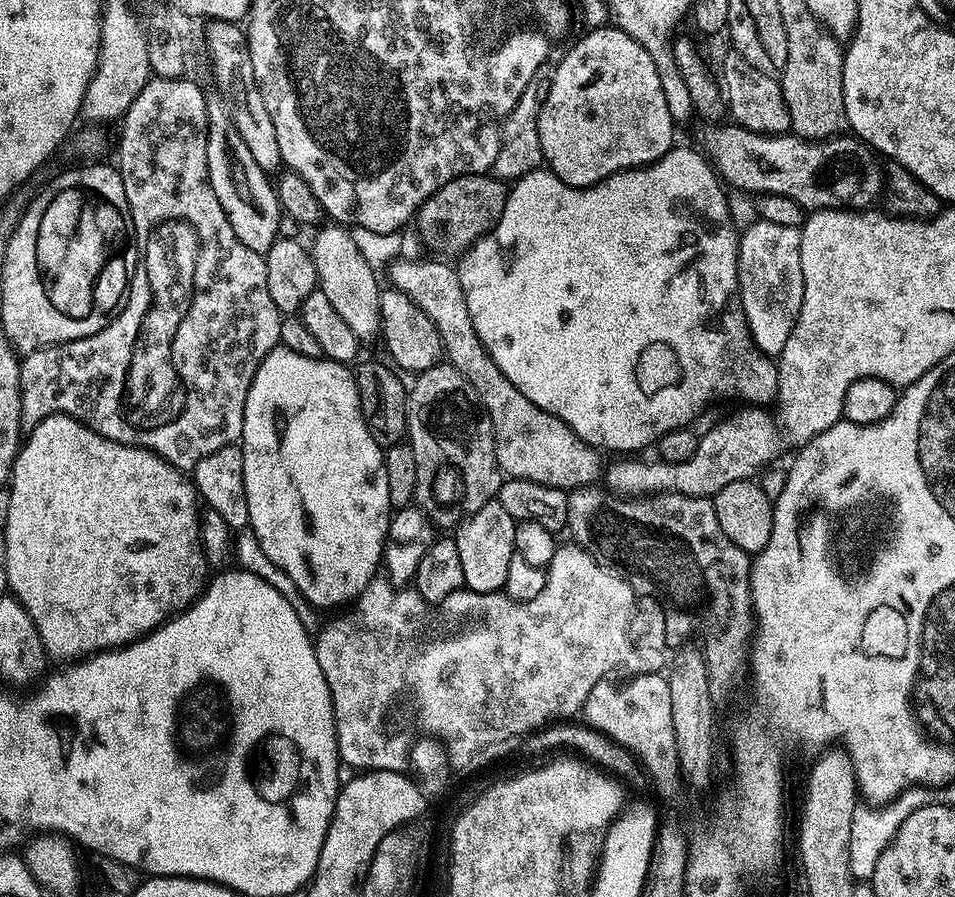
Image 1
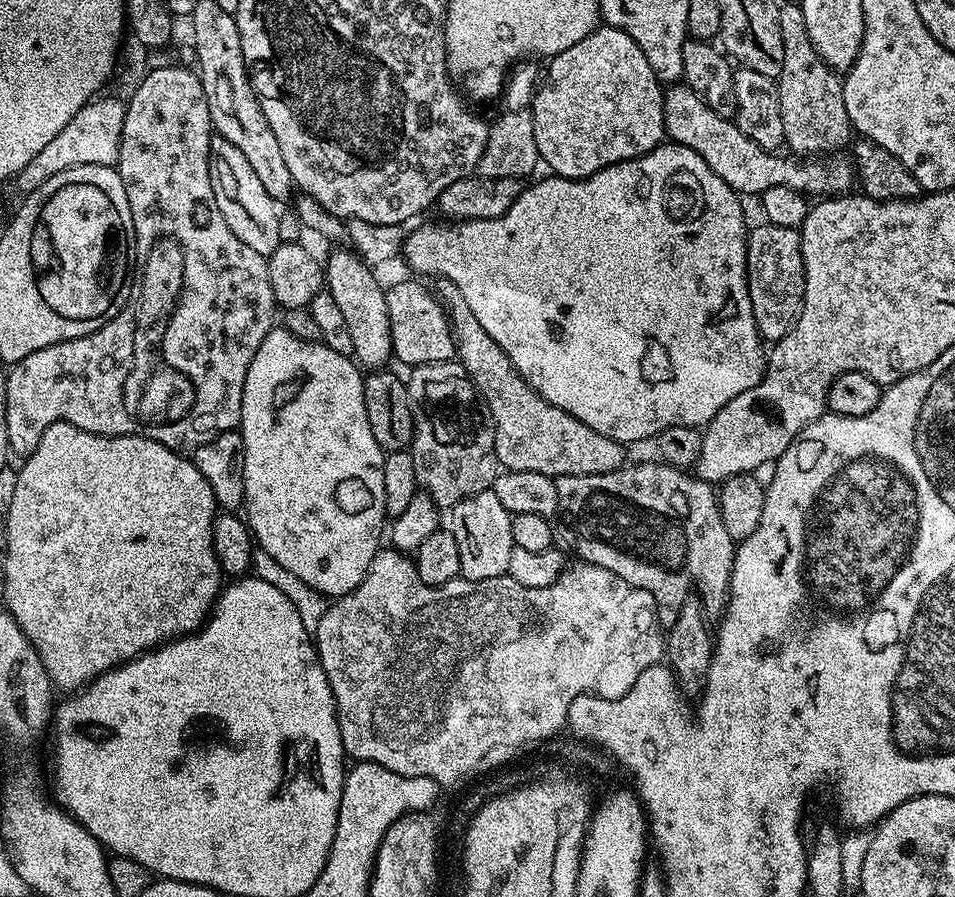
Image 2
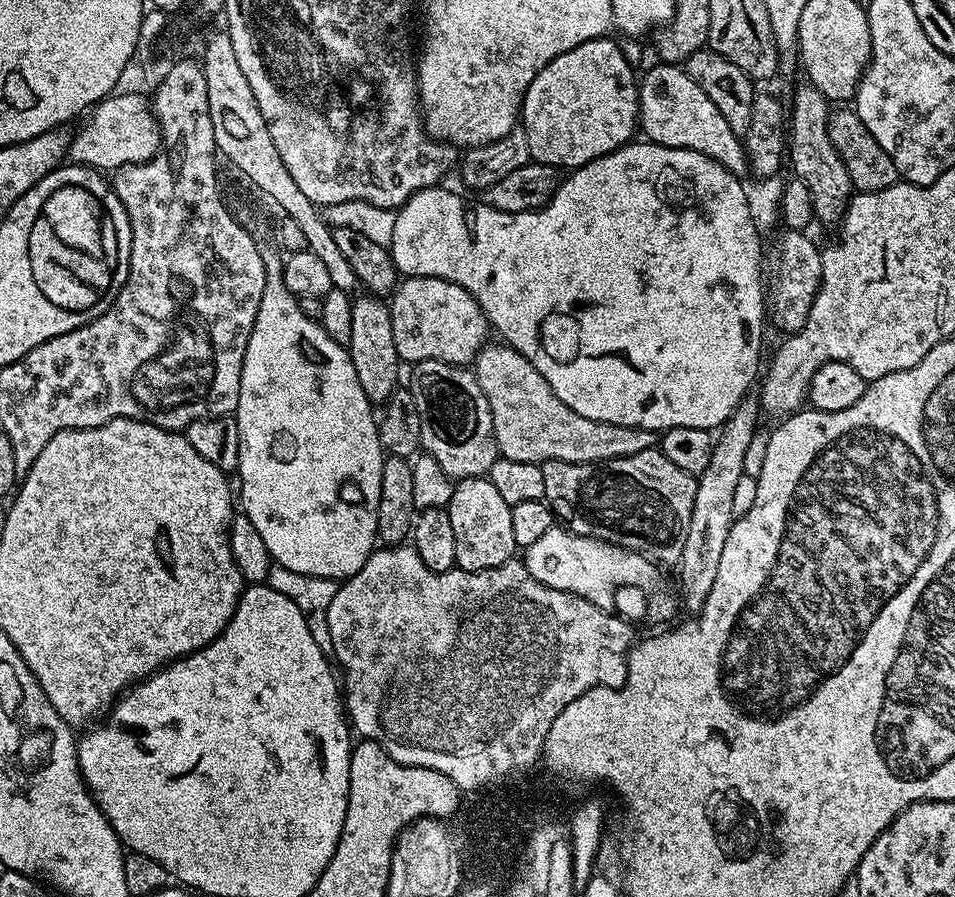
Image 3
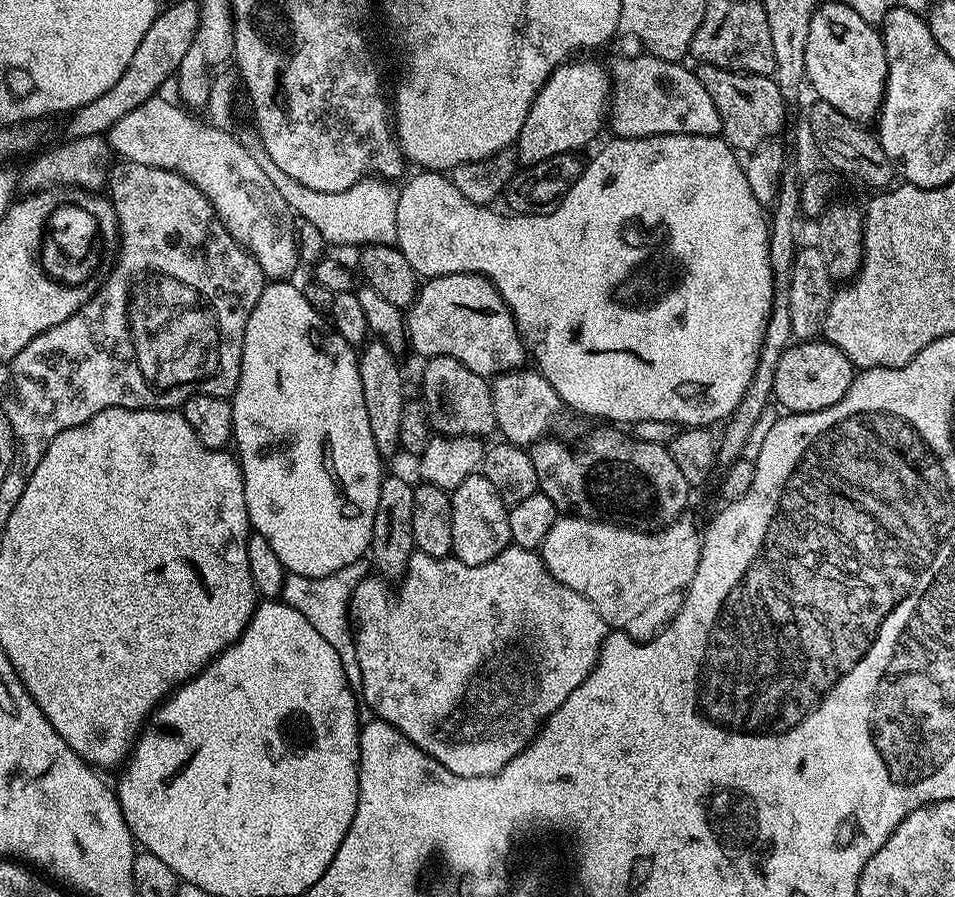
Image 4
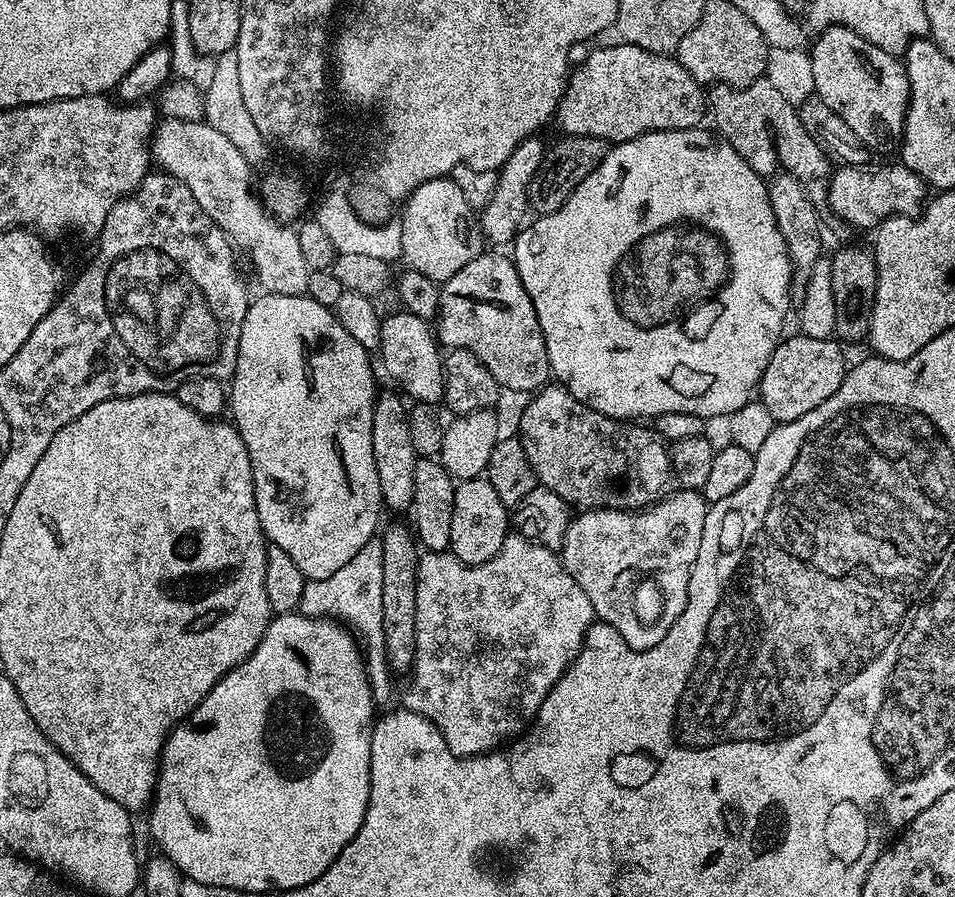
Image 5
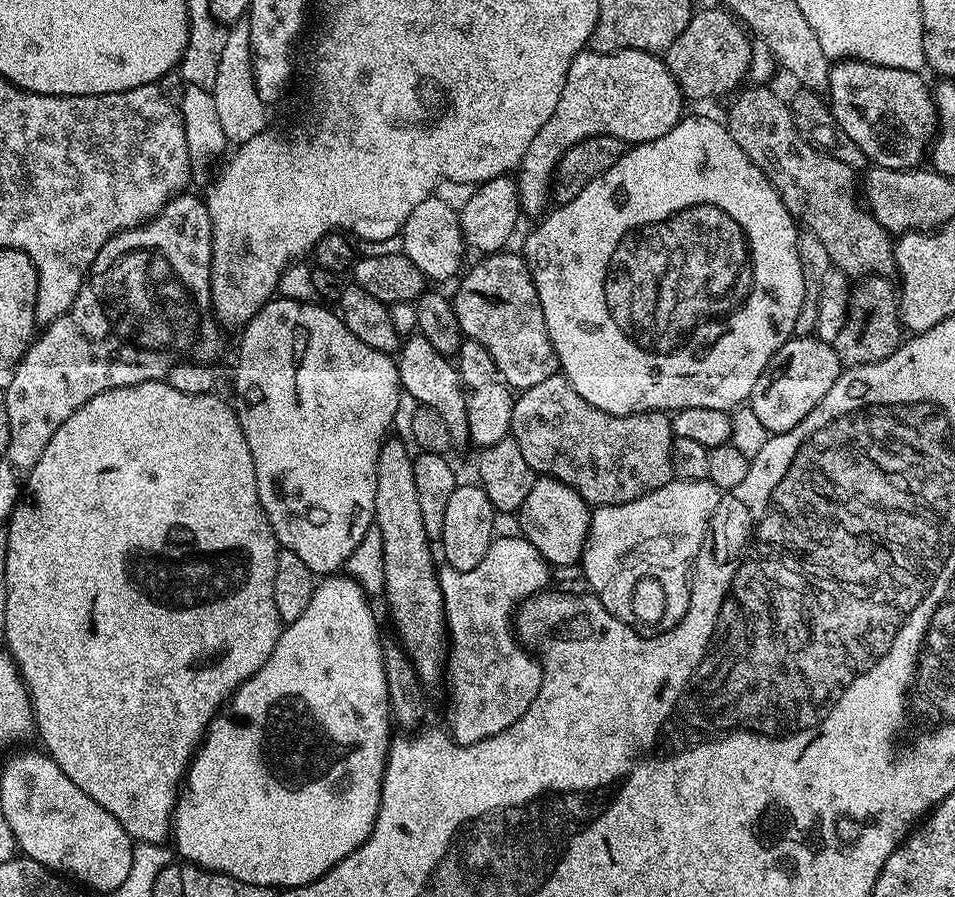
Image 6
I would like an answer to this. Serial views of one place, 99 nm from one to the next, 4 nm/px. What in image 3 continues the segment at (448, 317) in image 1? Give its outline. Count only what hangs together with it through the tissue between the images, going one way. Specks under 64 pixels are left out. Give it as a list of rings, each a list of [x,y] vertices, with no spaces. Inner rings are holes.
[[[489,343],[480,349],[474,361],[474,371],[478,386],[482,386],[482,394],[486,394],[486,402],[490,402],[490,418],[494,418],[494,438],[497,453],[505,460],[514,462],[530,462],[545,464],[548,460],[558,462],[574,462],[575,464],[603,464],[606,460],[626,458],[630,454],[638,454],[647,448],[657,447],[657,433],[645,428],[630,426],[614,426],[610,422],[594,422],[594,418],[582,418],[554,390],[550,390],[550,382],[538,374],[538,370],[525,356],[507,343]]]

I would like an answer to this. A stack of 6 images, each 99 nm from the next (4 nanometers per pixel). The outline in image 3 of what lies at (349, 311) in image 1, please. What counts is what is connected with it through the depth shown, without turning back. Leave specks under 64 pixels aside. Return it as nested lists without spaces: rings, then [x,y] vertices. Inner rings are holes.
[[[371,294],[356,296],[352,301],[352,317],[350,318],[350,342],[346,346],[350,358],[354,362],[354,371],[358,374],[358,382],[362,382],[362,390],[373,406],[383,406],[393,392],[397,391],[396,379],[400,376],[402,361],[394,346],[394,330],[389,305],[383,299]]]

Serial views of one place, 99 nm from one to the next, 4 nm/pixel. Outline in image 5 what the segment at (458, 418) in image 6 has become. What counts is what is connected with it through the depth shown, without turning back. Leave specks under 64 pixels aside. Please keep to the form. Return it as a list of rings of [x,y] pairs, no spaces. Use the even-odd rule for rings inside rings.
[[[397,310],[381,319],[380,329],[382,338],[378,355],[384,363],[385,374],[397,384],[393,385],[405,397],[413,396],[413,401],[439,405],[444,399],[444,358],[429,321],[418,318],[418,314]]]

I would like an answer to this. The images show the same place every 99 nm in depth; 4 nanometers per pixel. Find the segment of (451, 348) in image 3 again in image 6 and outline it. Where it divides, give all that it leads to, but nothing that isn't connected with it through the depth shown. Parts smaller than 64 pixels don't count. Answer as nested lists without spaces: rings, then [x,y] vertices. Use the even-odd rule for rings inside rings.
[[[512,250],[493,252],[477,260],[480,261],[468,273],[459,277],[456,296],[451,297],[461,333],[490,350],[499,379],[509,388],[523,390],[546,382],[546,378],[560,372],[560,359],[550,342],[527,260],[523,255],[515,256]]]

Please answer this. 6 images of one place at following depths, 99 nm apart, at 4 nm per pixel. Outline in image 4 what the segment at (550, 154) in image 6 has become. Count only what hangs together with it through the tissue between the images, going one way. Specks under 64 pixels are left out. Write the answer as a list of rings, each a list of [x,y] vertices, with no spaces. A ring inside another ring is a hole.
[[[651,54],[639,55],[610,64],[610,128],[612,124],[617,137],[721,135],[718,106],[714,106],[714,98],[706,94],[706,86],[698,82],[691,67],[683,68],[683,63]]]

